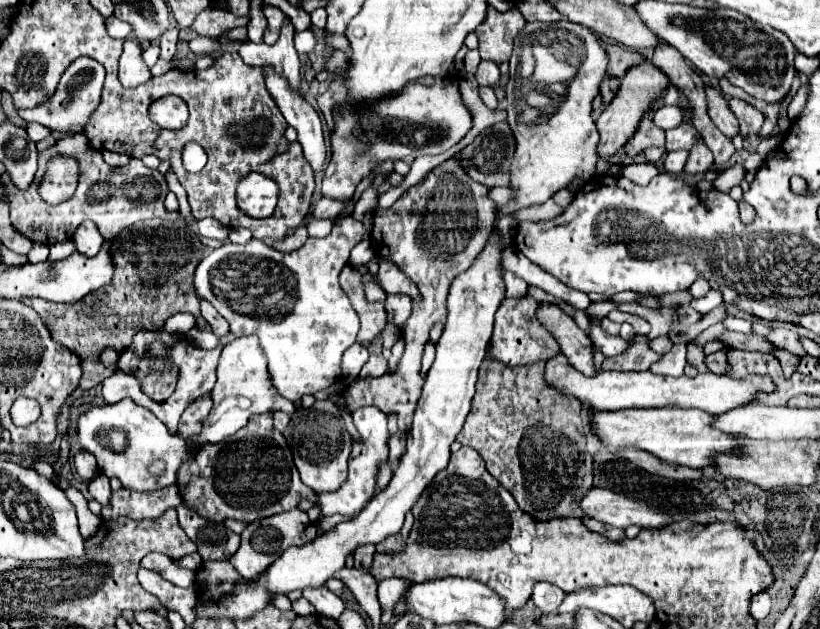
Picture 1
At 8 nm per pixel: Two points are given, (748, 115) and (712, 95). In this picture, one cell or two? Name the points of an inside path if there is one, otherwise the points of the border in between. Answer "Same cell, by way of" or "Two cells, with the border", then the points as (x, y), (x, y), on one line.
Two cells, with the border (729, 99), (728, 104), (730, 105), (730, 110), (734, 112), (739, 122), (739, 133)

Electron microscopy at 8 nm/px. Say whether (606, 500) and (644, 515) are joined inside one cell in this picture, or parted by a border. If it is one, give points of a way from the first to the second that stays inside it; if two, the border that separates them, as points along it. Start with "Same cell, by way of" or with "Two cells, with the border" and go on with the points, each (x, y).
Same cell, by way of (624, 511)

